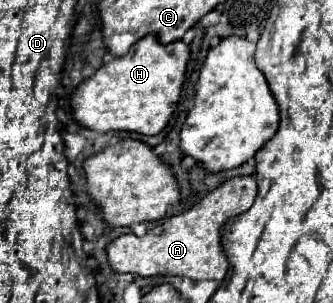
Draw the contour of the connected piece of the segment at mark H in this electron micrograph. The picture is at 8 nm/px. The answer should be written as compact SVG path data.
M144 36L122 58L100 66L88 80L84 80L72 94L72 112L80 126L94 132L138 132L154 136L164 130L172 112L176 110L190 48L178 40L168 46L160 44L156 36Z

